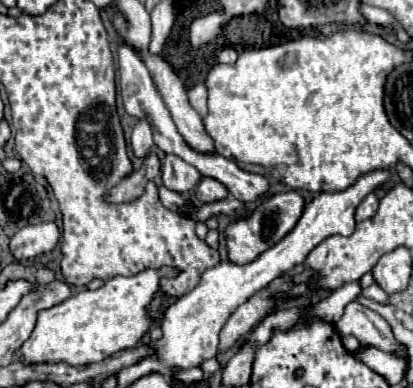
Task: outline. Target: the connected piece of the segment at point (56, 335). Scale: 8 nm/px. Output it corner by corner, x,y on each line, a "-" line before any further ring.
176,267
146,269
132,277
112,277
96,291
80,291
64,303
38,313
30,339
22,345
24,363
70,363
88,365
110,357
116,351
132,349
146,331
158,323
148,311
154,295
160,291
160,279
178,275

